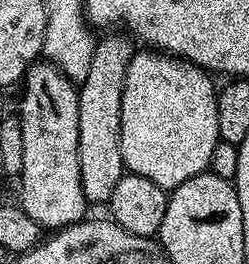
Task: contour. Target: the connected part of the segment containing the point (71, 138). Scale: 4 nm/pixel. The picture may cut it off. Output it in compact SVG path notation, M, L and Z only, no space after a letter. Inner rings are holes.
M49 61L35 62L21 84L22 104L16 114L23 127L24 163L22 212L42 229L57 229L81 223L88 215L84 189L80 185L80 109L78 87Z

